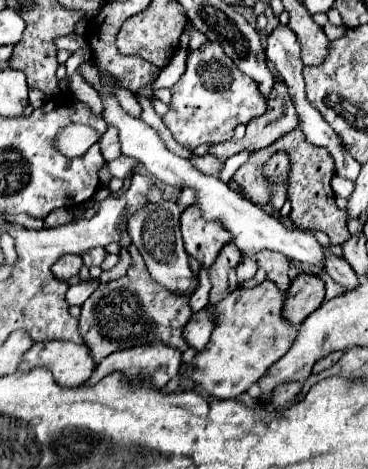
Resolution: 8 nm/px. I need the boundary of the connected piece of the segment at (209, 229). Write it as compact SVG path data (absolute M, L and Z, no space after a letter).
M196 205L184 209L180 221L186 251L204 267L210 267L216 261L220 249L232 243L232 233L228 233L220 221L204 221Z

